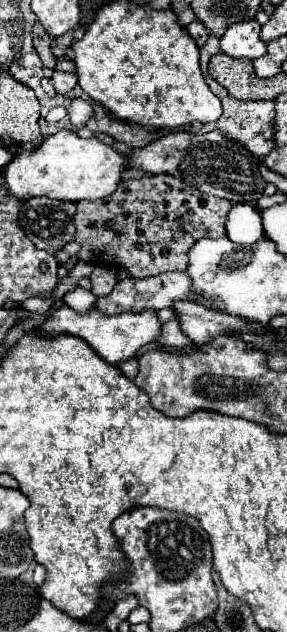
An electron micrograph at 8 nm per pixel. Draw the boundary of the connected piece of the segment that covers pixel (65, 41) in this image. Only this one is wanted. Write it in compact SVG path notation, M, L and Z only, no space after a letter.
M66 33L66 35L58 37L58 39L54 39L54 41L52 41L52 51L54 51L54 55L56 55L58 59L60 59L60 57L64 57L64 55L66 55L66 51L70 49L72 41L74 41L72 33Z

